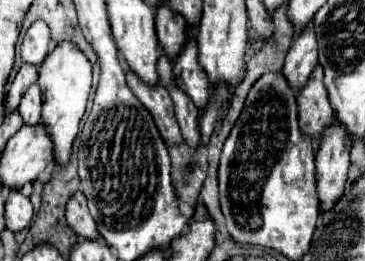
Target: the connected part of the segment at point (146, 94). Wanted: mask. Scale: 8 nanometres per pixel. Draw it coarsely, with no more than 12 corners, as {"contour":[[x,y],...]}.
{"contour":[[126,71],[126,81],[152,113],[164,143],[180,145],[174,103],[162,85],[148,87]]}

